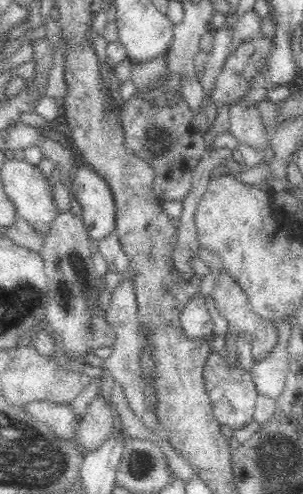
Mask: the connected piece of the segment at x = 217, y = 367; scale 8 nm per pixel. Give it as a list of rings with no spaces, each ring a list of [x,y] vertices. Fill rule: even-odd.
[[[223,349],[210,352],[204,363],[203,379],[205,392],[211,402],[215,420],[220,425],[227,425],[233,430],[241,429],[252,421],[258,391],[252,378],[251,369],[245,370],[240,365],[231,366],[227,363],[228,351]],[[235,375],[239,375],[239,381],[235,381]]]

